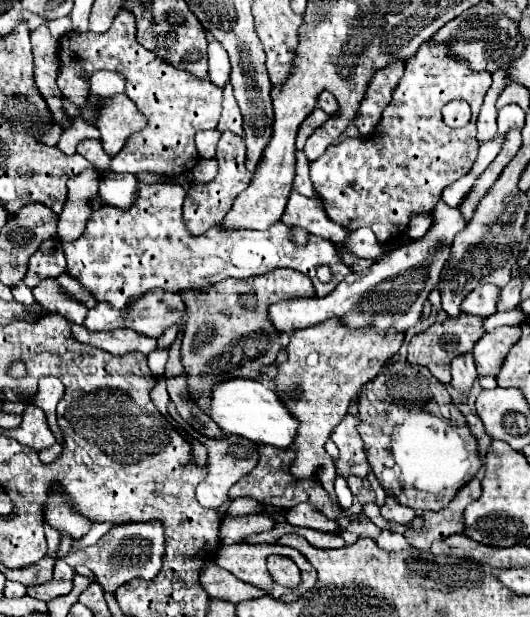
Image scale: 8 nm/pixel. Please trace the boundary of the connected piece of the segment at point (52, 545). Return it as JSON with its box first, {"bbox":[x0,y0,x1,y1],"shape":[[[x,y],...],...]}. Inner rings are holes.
{"bbox":[45,522,59,556],"shape":[[[45,522],[45,538],[47,538],[47,544],[49,544],[49,556],[57,552],[57,546],[59,546],[59,534],[55,528],[49,528],[49,524]]]}

